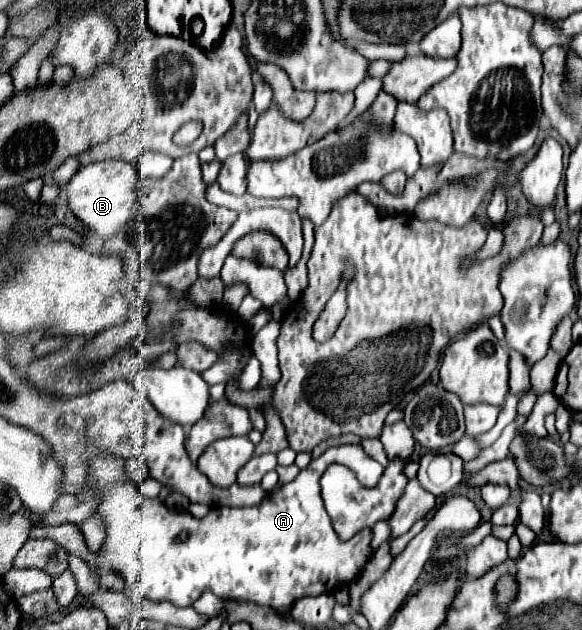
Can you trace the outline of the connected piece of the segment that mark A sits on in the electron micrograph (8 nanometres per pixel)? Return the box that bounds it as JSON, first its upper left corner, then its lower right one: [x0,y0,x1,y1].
[87,443,383,611]

